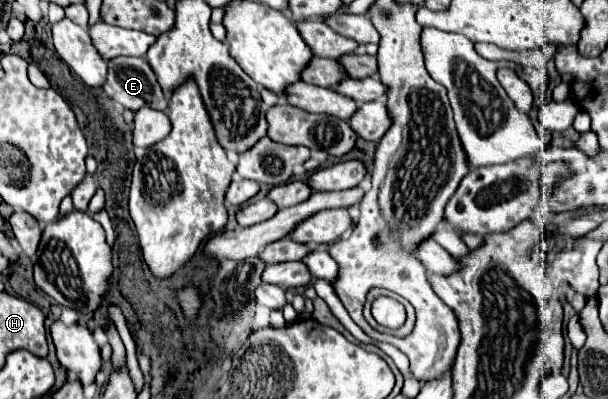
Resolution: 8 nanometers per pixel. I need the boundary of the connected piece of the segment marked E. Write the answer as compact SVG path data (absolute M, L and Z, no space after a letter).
M113 58L109 60L109 74L107 74L107 86L105 92L119 102L123 108L129 108L131 112L137 112L139 108L155 108L155 110L165 110L167 98L159 90L159 82L155 82L155 74L151 66L143 58Z

